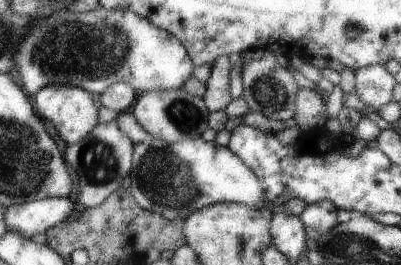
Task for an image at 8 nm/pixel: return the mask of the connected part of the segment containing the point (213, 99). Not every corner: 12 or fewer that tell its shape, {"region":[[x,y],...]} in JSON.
{"region":[[219,57],[203,100],[209,112],[223,111],[233,101],[230,61]]}

